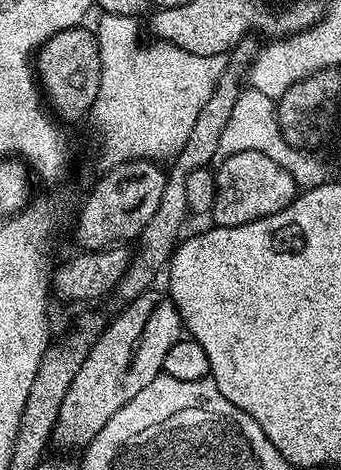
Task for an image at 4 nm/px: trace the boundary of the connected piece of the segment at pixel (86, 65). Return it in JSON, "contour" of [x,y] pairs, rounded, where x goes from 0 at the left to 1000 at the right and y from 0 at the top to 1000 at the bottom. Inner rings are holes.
{"contour":[[[238,51],[173,64],[114,100],[97,138],[123,206],[164,253],[188,262],[220,260],[267,234],[293,185],[293,106],[282,70],[267,66],[264,72]]]}

